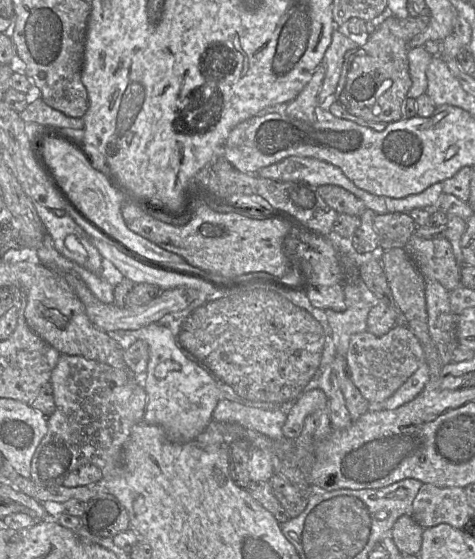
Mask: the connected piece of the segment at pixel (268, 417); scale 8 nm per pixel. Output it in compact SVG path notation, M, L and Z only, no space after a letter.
M222 398L213 410L212 420L238 423L269 438L281 439L286 416L281 408L266 410Z

